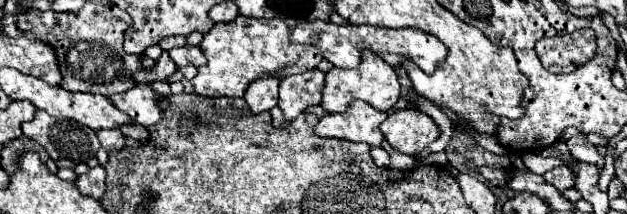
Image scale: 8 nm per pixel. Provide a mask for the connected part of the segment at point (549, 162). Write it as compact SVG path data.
M523 153L521 159L527 165L527 169L537 173L537 175L545 175L547 171L563 165L561 159L557 159L557 157L541 157L539 153Z

